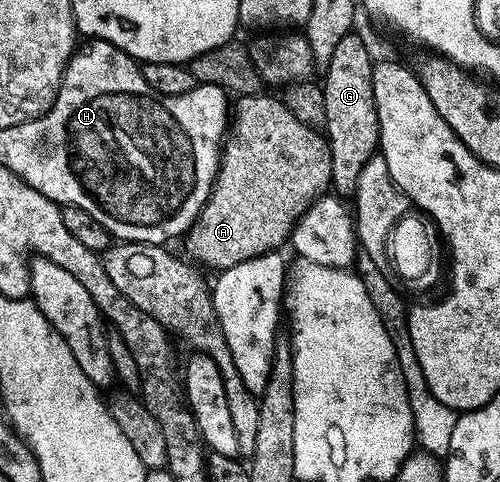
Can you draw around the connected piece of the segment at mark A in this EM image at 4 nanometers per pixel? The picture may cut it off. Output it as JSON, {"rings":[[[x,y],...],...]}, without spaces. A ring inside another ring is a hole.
{"rings":[[[270,92],[243,94],[233,103],[214,187],[197,220],[184,235],[185,257],[213,272],[227,270],[244,260],[282,248],[278,246],[285,247],[302,213],[331,189],[332,152],[325,133],[296,120],[281,97],[273,98],[266,93]]]}

